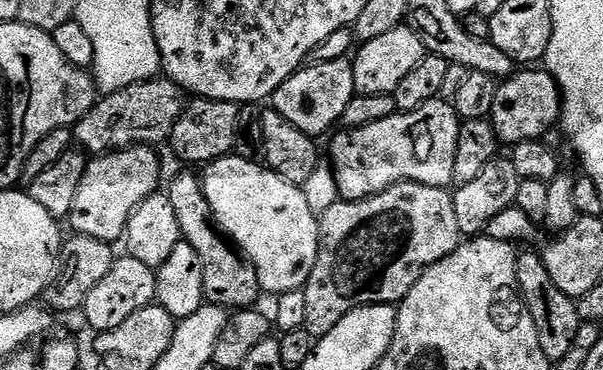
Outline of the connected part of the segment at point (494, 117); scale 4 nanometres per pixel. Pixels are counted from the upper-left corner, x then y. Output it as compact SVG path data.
M523 68L498 83L489 121L500 143L513 148L522 142L546 139L546 134L560 125L562 112L563 95L555 83L555 77L543 68Z

